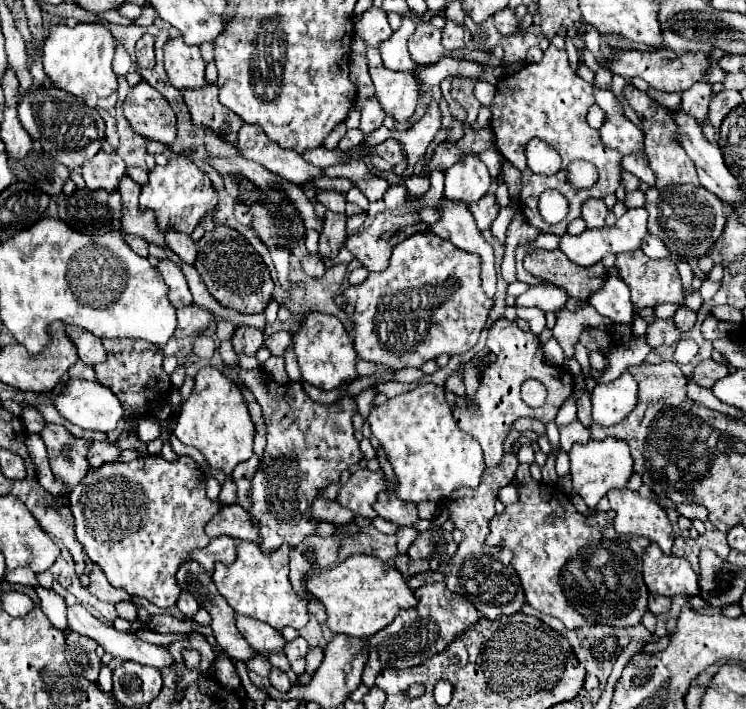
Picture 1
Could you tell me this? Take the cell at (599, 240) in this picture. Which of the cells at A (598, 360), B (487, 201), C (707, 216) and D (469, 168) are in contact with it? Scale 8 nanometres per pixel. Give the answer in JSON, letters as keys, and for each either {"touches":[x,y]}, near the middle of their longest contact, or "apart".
{"A":"apart","B":"apart","C":{"touches":[647,219]},"D":"apart"}

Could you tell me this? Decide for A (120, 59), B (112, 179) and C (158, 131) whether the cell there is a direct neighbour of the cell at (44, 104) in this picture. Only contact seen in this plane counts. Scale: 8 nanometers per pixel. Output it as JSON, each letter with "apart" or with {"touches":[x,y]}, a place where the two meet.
{"A":"apart","B":{"touches":[92,157]},"C":"apart"}

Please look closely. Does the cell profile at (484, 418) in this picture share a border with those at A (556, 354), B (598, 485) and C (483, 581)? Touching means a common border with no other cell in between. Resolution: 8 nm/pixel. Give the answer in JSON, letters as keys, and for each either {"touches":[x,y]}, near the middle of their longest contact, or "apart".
{"A":{"touches":[546,361]},"B":"apart","C":{"touches":[499,462]}}

